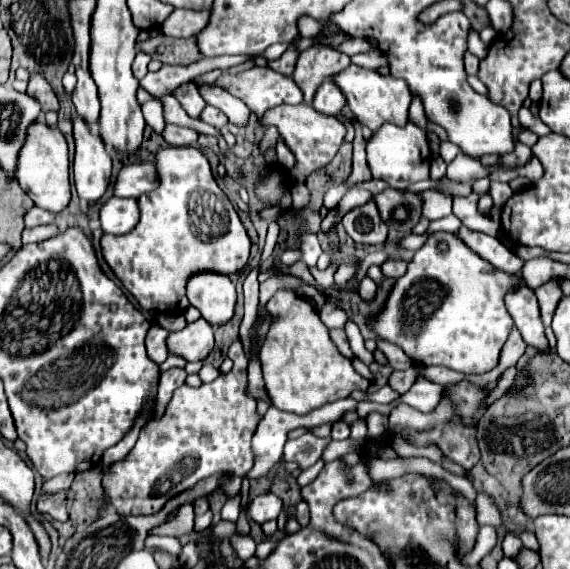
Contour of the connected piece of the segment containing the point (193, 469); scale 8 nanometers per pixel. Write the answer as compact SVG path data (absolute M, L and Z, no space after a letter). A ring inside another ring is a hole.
M240 340L230 346L227 355L234 363L230 374L222 376L222 380L202 384L200 388L190 388L186 384L178 388L164 416L160 420L150 420L142 428L130 454L114 462L104 474L102 486L118 514L156 514L172 496L192 488L210 474L224 472L244 476L250 472L250 466L254 466L252 436L262 418L256 412L256 400L246 388L248 360Z

